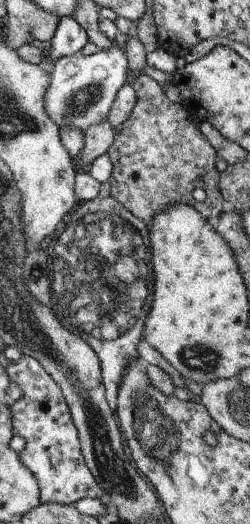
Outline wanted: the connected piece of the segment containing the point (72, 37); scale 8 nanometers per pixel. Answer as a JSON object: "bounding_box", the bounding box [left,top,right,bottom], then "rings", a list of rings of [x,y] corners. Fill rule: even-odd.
{"bounding_box":[45,16,90,61],"rings":[[[72,16],[61,17],[52,38],[51,49],[45,52],[45,58],[56,61],[61,57],[73,56],[88,42],[90,40],[85,29]]]}

